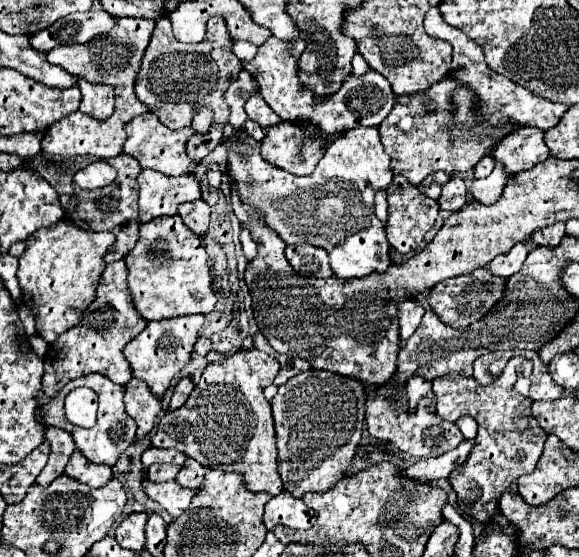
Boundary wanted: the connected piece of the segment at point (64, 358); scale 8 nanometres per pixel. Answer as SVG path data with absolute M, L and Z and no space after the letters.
M123 260L113 262L105 268L101 282L97 286L97 298L93 302L93 306L89 306L89 310L85 310L83 320L79 326L67 330L65 334L61 334L51 346L49 346L49 354L45 354L45 376L43 376L43 388L39 392L39 406L43 406L43 402L47 402L49 398L53 398L53 394L57 390L61 390L67 382L97 372L107 376L111 382L115 384L127 384L133 374L129 370L129 364L125 362L123 356L123 348L125 344L137 336L147 322L137 314L137 308L133 304L129 286L127 286L127 264Z

